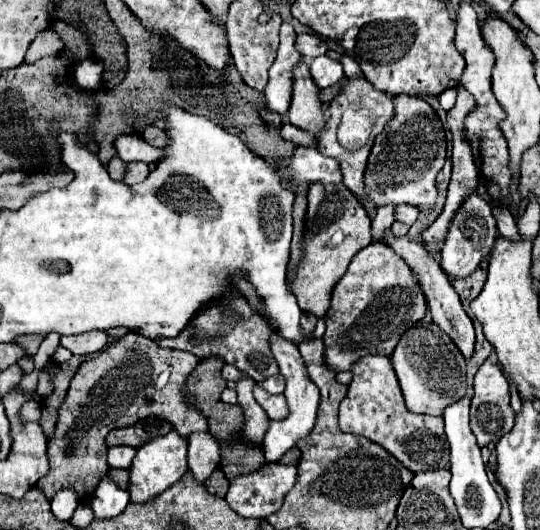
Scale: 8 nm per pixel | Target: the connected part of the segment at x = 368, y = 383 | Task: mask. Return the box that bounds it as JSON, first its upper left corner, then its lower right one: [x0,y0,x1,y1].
[339,355,449,473]

